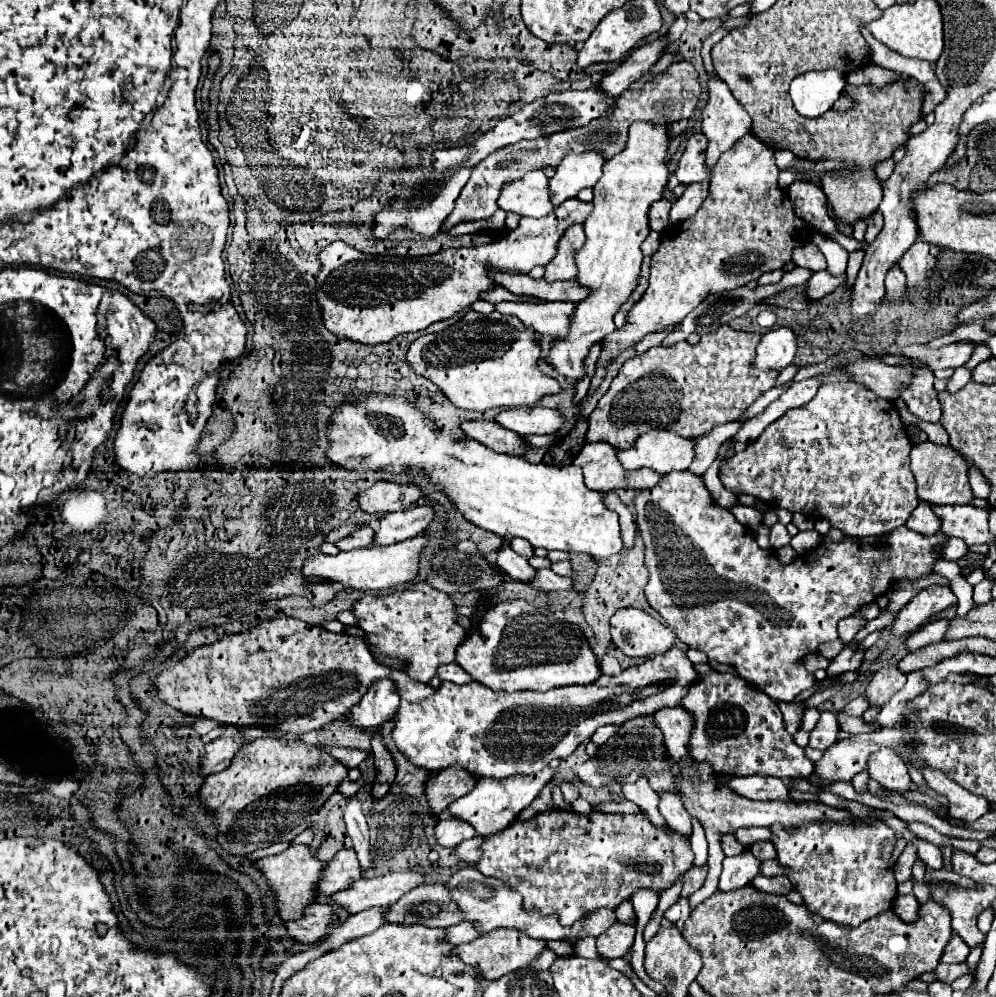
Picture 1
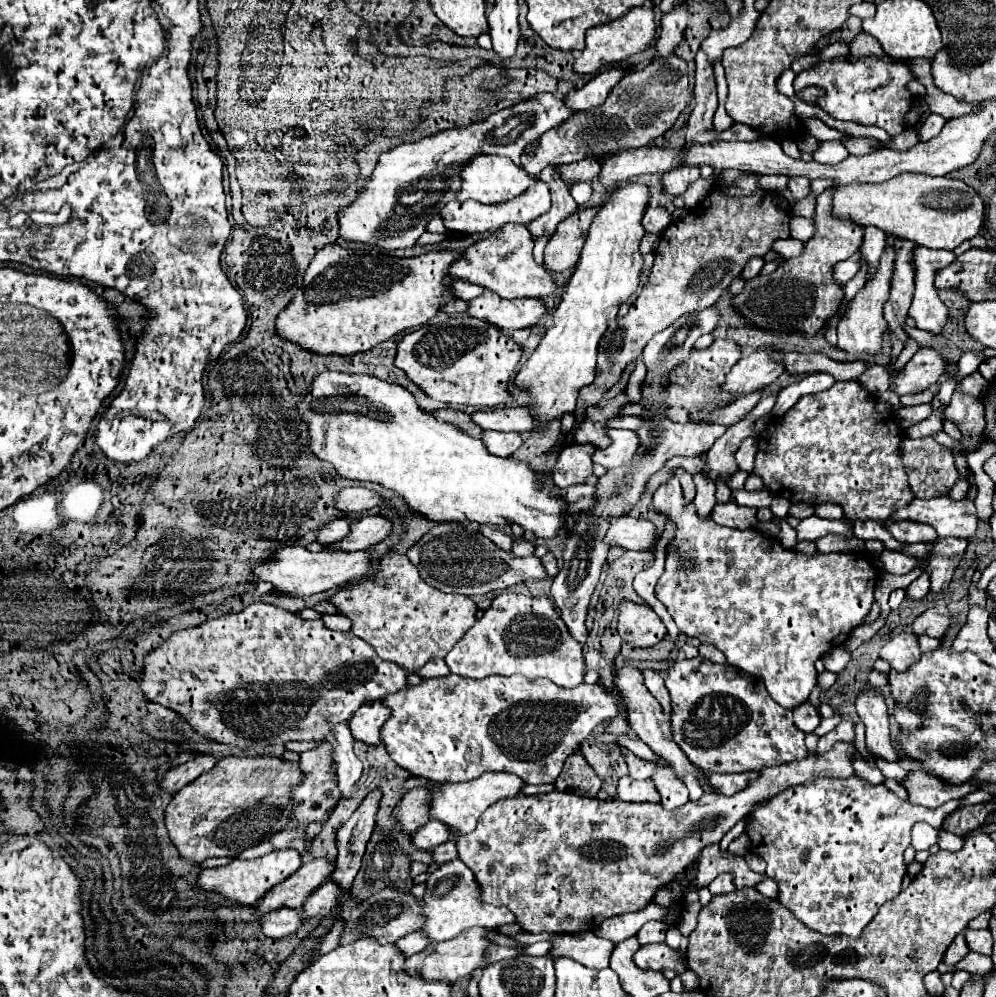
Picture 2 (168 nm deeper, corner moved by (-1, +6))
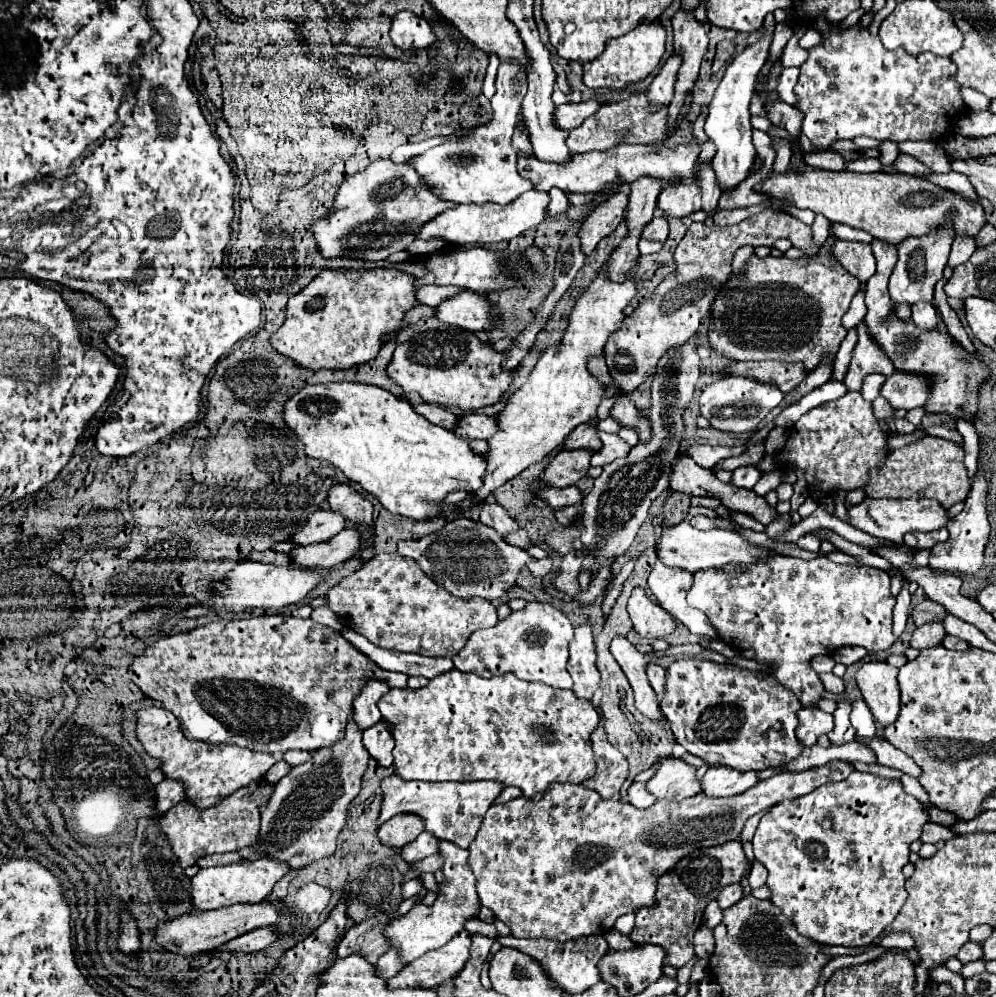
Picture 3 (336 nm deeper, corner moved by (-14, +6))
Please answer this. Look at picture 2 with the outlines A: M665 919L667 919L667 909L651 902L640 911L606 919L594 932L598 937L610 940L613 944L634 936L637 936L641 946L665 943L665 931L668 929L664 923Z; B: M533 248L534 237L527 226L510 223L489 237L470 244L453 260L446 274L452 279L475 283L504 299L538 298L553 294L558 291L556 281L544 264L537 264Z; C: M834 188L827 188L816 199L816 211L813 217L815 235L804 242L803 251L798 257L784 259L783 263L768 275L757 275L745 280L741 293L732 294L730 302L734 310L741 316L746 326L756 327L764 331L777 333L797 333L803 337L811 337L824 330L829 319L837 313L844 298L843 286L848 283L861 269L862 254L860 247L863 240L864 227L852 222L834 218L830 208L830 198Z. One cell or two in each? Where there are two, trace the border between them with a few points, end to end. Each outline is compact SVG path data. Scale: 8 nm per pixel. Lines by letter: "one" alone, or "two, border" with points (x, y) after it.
A: two, border (664, 921), (648, 920), (638, 929), (636, 935)
B: one
C: two, border (859, 251), (856, 250), (832, 268), (832, 276), (843, 285)

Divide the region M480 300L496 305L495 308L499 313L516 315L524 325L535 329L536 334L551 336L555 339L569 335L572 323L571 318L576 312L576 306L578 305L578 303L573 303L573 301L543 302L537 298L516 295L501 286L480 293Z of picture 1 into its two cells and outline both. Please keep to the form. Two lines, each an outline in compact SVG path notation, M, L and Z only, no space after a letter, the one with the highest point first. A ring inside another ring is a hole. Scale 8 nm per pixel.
M497 286L494 287L494 289L490 289L488 291L484 291L483 293L480 293L480 300L487 301L488 303L493 303L494 305L504 300L513 302L539 302L539 299L537 298L516 295L515 293L511 293L511 291L508 291L508 289L505 289L501 286Z
M504 300L496 304L499 313L516 315L524 325L536 330L536 334L555 339L567 337L572 315L578 303L573 301L513 302Z

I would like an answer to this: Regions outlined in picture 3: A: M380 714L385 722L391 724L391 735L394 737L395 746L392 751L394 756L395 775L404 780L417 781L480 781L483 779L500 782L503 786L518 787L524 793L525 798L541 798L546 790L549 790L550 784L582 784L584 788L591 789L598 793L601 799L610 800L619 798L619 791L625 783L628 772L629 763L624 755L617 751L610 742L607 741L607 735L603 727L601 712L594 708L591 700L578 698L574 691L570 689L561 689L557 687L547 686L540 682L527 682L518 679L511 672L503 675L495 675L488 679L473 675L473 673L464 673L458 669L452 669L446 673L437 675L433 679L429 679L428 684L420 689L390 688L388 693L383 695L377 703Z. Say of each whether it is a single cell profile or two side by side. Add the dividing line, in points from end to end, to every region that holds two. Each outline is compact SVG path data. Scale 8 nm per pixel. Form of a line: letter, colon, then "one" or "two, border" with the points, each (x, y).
A: two, border (601, 721), (589, 736), (590, 751), (595, 763), (594, 772), (580, 783)

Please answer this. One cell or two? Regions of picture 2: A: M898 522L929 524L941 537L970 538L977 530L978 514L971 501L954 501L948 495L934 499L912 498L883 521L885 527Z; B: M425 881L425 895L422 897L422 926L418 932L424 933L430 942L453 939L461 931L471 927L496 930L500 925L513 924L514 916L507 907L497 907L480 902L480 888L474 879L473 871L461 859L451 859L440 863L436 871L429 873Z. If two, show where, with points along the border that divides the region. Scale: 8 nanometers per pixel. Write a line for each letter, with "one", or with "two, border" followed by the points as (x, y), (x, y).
A: one
B: one

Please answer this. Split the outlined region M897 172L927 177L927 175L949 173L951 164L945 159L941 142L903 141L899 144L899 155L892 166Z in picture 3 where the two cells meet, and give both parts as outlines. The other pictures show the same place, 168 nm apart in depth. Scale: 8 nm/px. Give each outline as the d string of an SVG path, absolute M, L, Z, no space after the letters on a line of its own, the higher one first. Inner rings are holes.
M903 141L899 144L899 152L918 157L933 170L933 174L949 173L951 170L940 141Z
M899 152L896 156L895 161L893 161L892 166L897 172L906 173L909 175L927 177L927 175L932 175L933 170L930 170L925 162L920 161L918 157L914 155L907 155L907 153Z

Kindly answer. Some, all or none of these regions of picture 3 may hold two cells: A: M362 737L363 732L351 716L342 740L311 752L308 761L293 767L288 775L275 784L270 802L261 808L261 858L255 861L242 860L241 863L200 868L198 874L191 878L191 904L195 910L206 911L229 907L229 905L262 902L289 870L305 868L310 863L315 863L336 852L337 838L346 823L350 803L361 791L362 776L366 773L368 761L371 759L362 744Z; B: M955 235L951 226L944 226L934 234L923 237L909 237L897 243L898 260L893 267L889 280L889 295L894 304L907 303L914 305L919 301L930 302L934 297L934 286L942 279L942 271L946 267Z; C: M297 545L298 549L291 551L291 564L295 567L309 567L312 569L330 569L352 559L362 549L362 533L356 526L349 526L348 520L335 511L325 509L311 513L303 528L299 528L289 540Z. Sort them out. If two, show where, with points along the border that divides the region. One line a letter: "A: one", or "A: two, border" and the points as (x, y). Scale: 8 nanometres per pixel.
A: two, border (262, 855), (286, 861), (290, 869)
B: one
C: two, border (348, 526), (332, 538), (300, 546)

